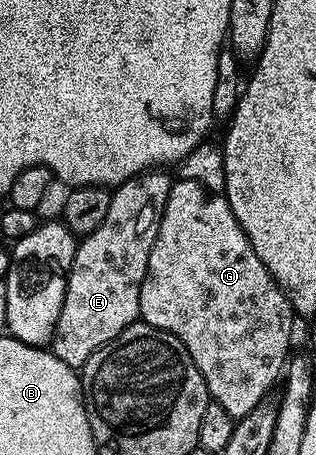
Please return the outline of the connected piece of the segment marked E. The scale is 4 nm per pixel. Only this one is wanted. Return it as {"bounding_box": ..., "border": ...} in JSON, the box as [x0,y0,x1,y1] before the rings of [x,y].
{"bounding_box":[50,172,173,368],"border":[[[145,172],[115,187],[106,220],[79,239],[56,335],[50,343],[52,354],[62,364],[83,368],[98,348],[140,318],[140,289],[148,271],[150,248],[154,248],[162,212],[172,191],[173,179],[164,174],[167,173]]]}

